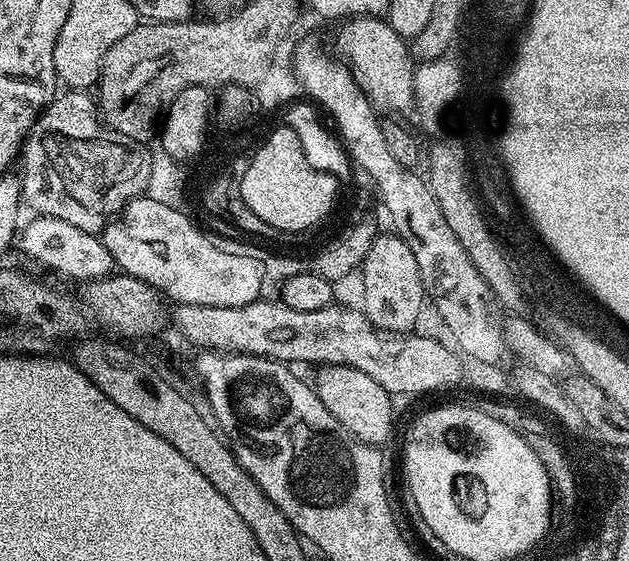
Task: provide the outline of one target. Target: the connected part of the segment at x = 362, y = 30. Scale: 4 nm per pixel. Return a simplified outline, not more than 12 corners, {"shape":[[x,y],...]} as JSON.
{"shape":[[378,16],[347,18],[334,55],[380,113],[417,91],[408,41]]}

